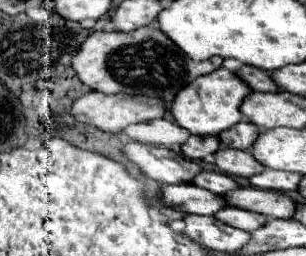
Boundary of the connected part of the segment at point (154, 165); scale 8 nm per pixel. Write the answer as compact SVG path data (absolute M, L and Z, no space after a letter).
M128 142L124 144L122 154L146 178L156 180L160 184L188 184L202 170L196 162L154 144Z

